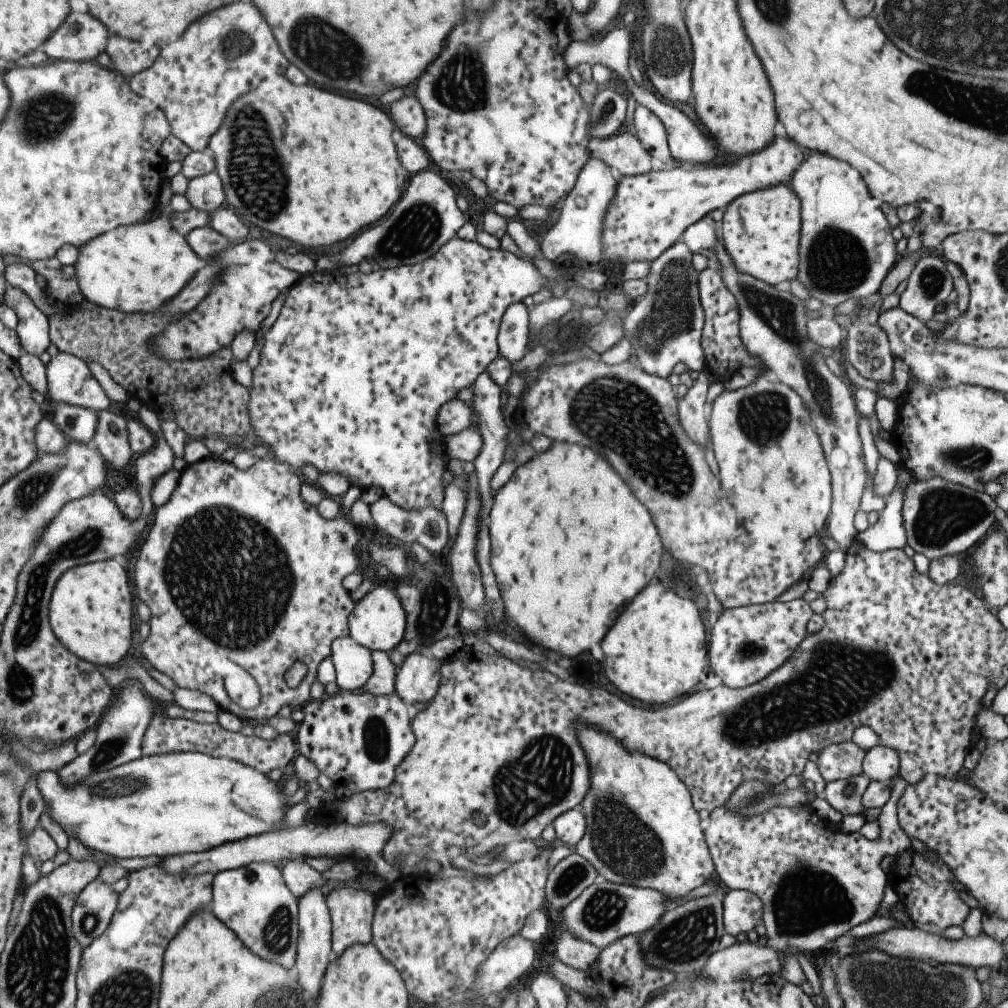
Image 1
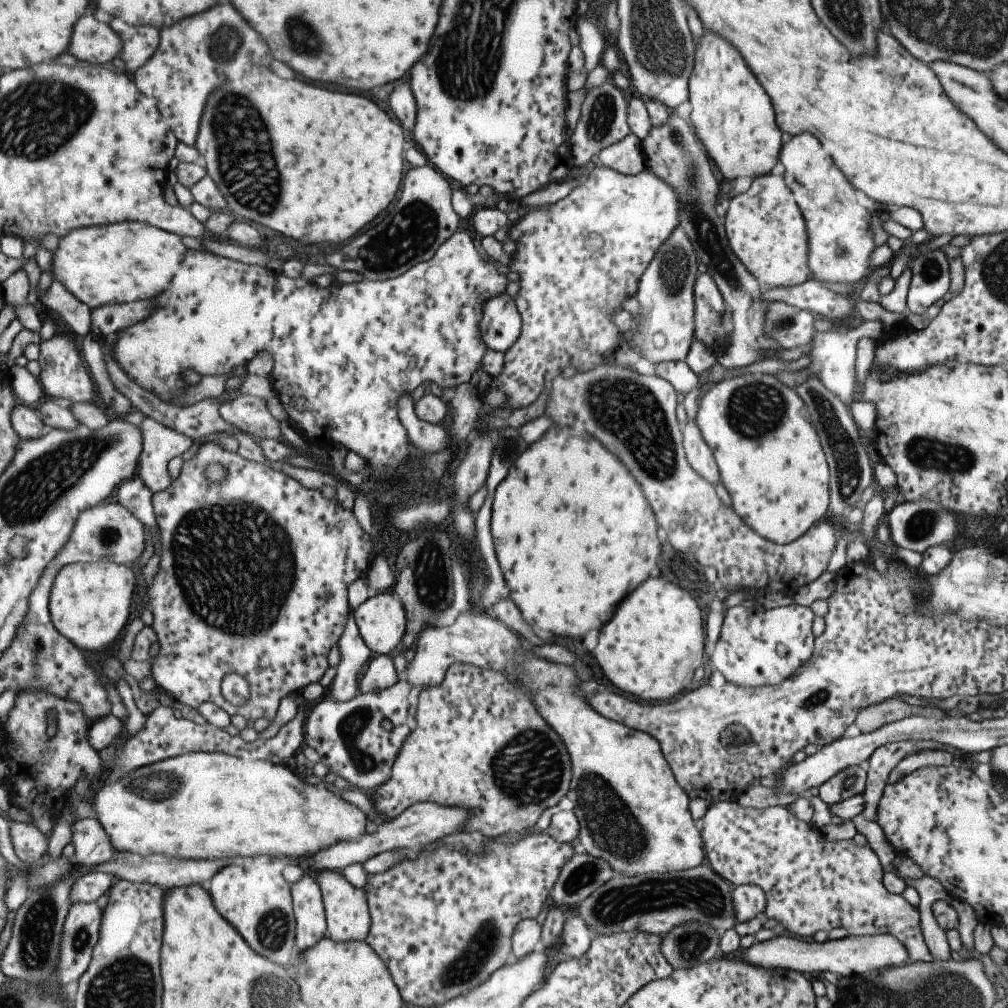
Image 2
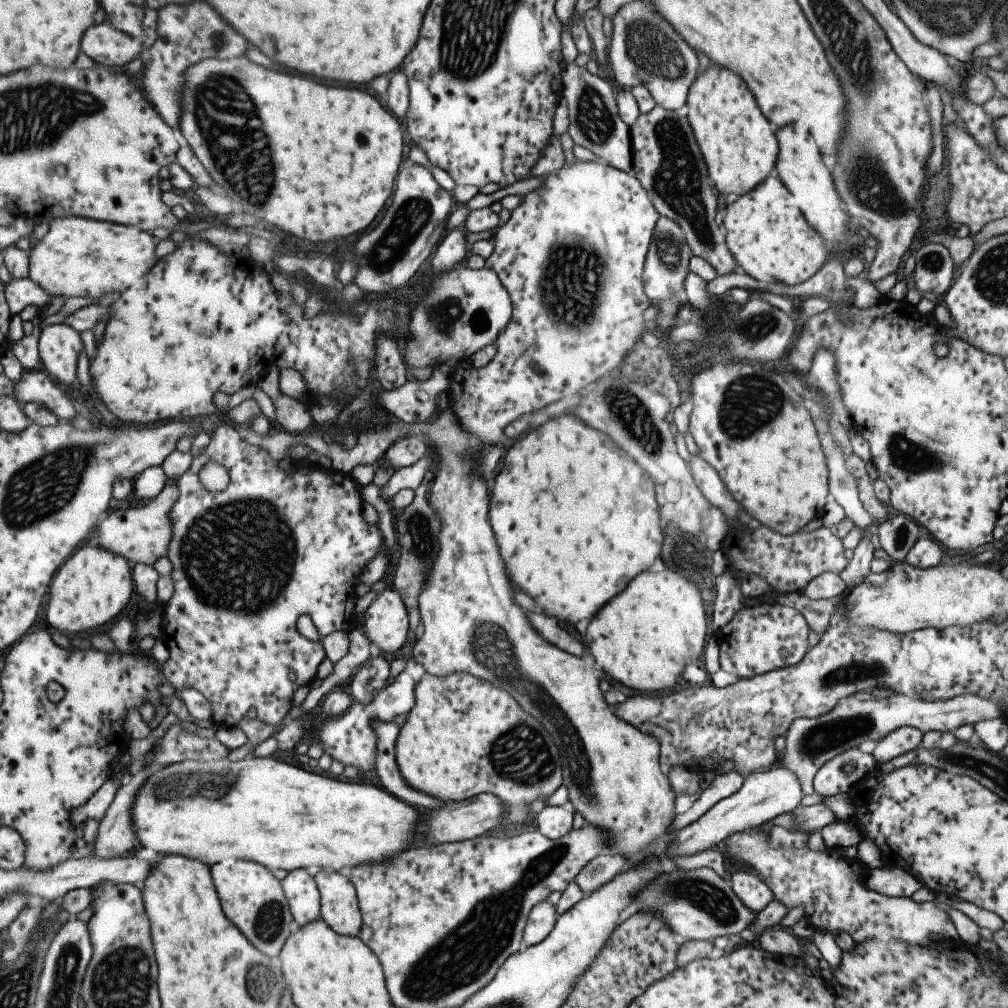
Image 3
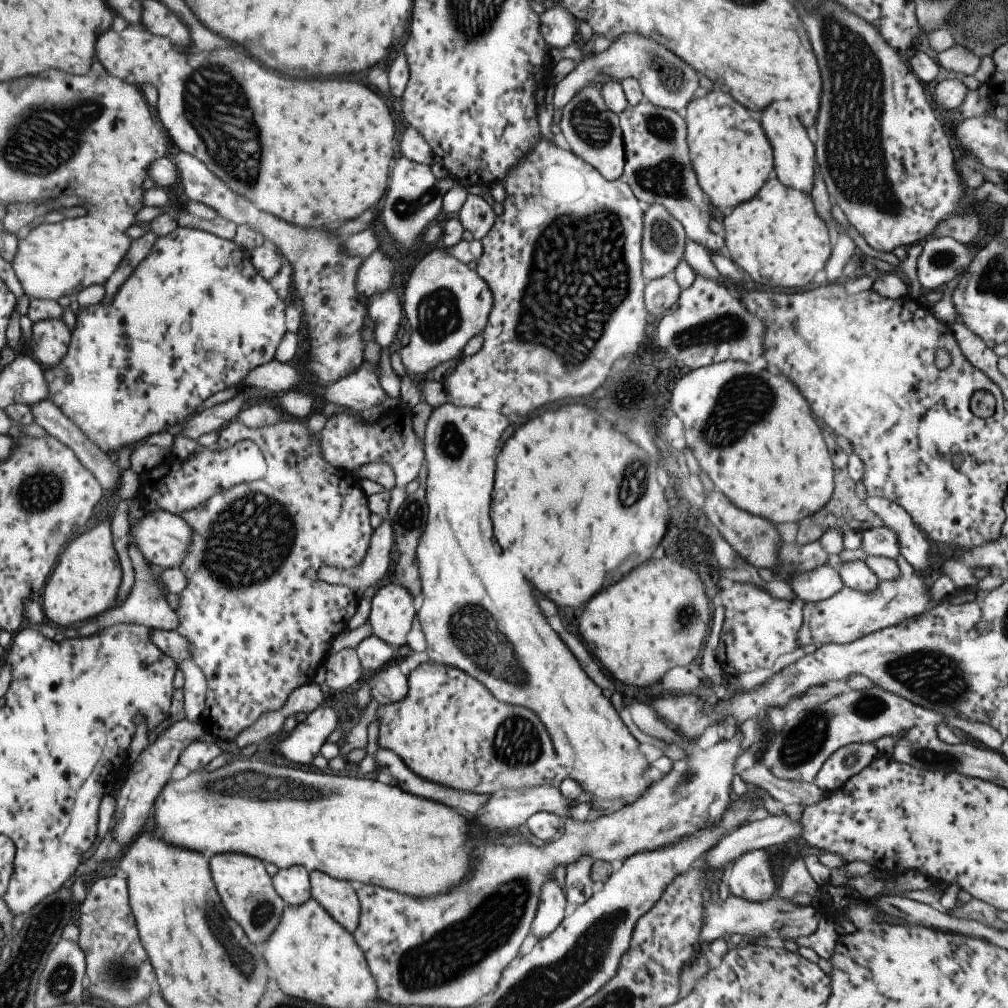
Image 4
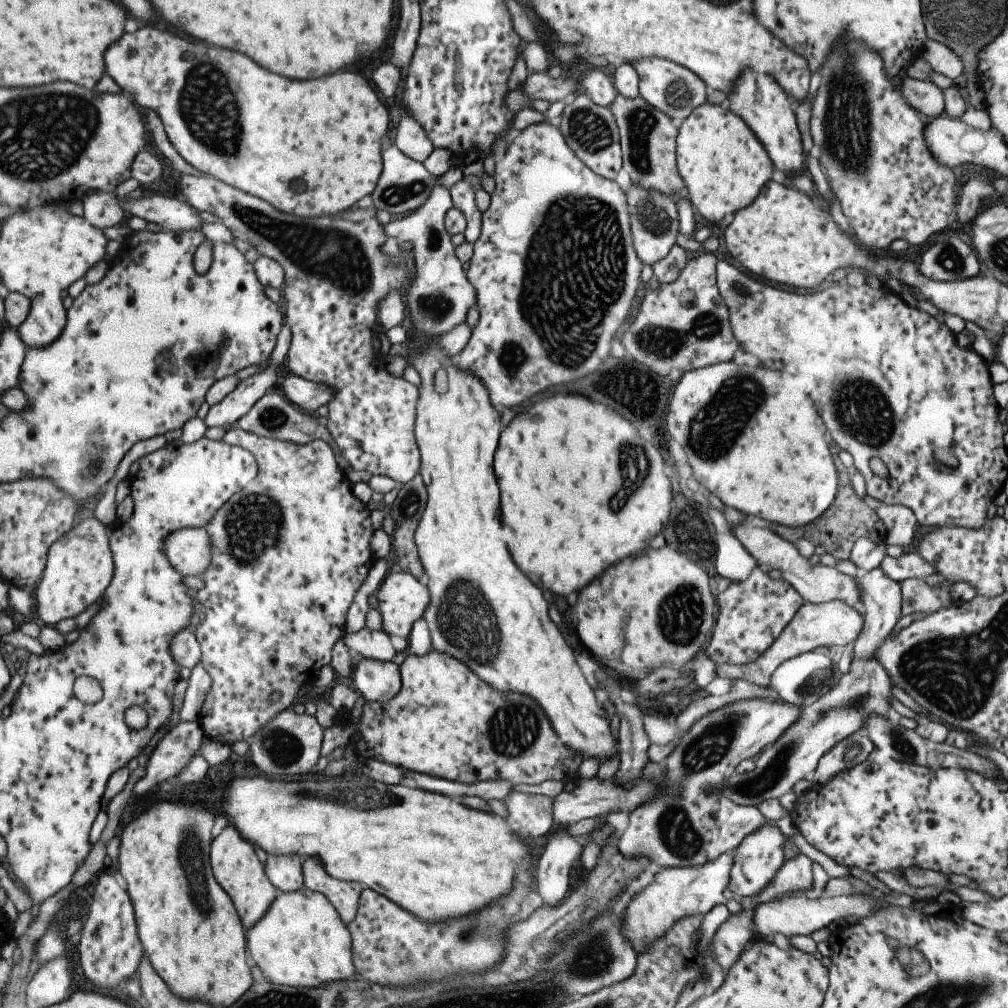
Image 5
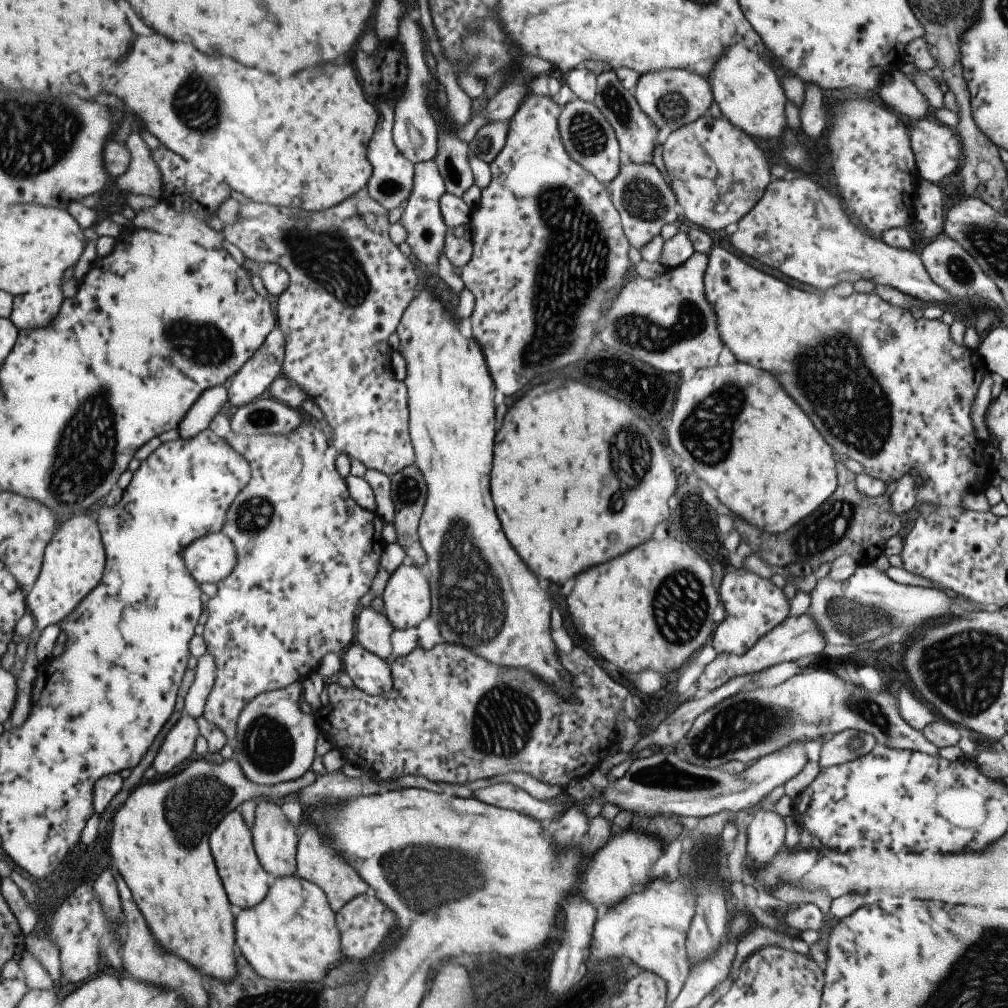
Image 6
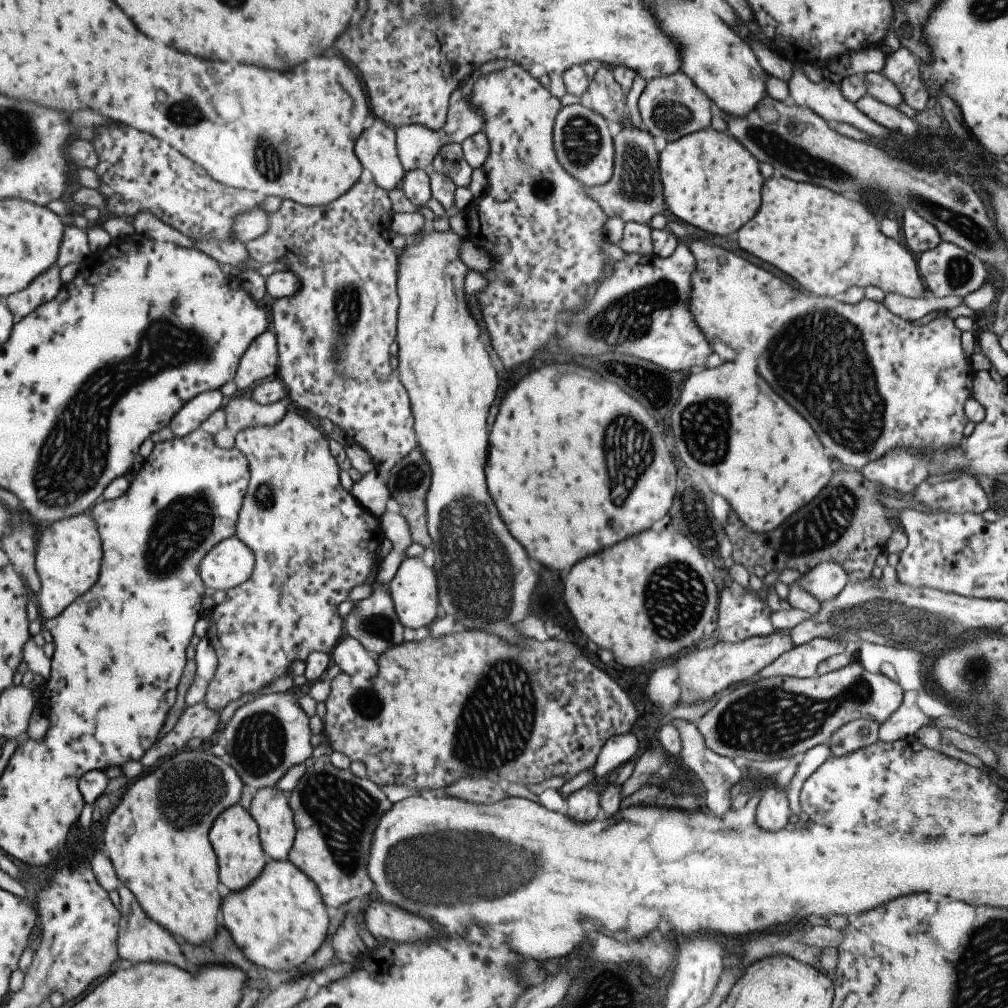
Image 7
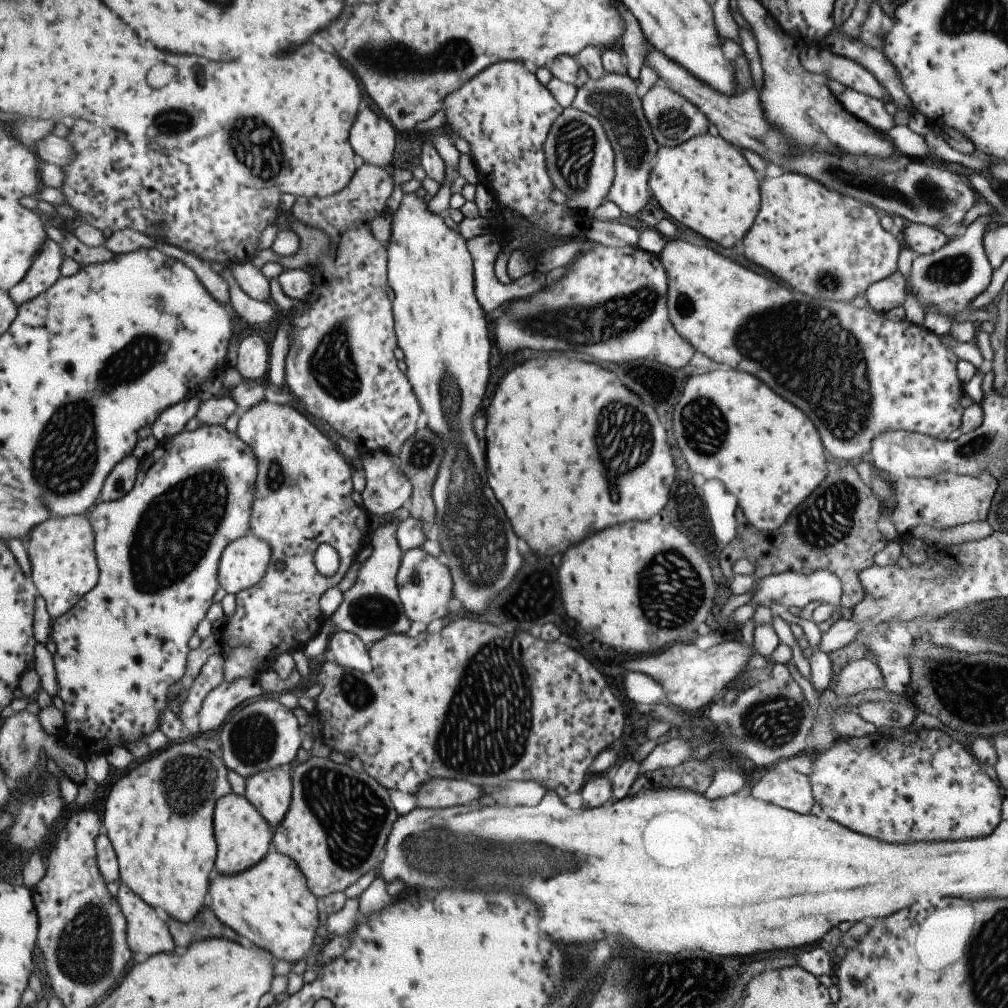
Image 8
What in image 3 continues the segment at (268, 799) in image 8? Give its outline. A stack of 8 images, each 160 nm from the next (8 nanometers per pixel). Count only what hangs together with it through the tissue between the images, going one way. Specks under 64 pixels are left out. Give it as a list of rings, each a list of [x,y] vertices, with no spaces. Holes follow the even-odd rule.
[[[303,868],[289,871],[280,884],[297,926],[305,926],[320,917],[320,897],[314,878]]]

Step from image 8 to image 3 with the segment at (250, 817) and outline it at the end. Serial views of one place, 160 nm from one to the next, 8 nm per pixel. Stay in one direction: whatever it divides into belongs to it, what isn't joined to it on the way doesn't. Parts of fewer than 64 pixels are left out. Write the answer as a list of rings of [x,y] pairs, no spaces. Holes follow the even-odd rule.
[[[225,859],[213,864],[208,871],[227,921],[241,930],[249,944],[262,955],[277,958],[287,936],[299,928],[291,917],[280,881],[267,868],[242,859]]]

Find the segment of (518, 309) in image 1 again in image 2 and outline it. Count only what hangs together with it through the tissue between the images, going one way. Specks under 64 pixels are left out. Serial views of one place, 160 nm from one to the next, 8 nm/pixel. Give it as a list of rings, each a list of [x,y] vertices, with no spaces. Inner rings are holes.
[[[507,294],[483,300],[477,328],[479,338],[487,349],[505,354],[505,350],[517,340],[521,332],[521,318],[514,300]]]

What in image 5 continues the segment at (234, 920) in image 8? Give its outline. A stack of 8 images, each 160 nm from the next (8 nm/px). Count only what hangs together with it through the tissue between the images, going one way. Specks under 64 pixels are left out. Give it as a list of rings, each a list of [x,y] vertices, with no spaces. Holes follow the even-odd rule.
[[[304,886],[296,891],[277,891],[264,915],[244,931],[247,956],[259,967],[262,975],[272,983],[288,987],[319,987],[333,980],[357,977],[352,963],[350,934],[331,903],[319,892]]]

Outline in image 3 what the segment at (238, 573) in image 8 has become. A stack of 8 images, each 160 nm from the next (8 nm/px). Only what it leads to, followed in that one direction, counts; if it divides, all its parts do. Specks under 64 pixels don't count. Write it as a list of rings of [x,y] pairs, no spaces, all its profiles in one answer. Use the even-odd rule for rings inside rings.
[[[167,478],[161,493],[143,506],[129,508],[127,505],[114,512],[107,512],[98,524],[94,525],[97,531],[95,542],[97,548],[103,548],[105,552],[113,552],[117,556],[129,562],[151,565],[159,556],[166,556],[171,538],[169,526],[169,508],[173,506],[178,498],[178,489],[175,480]]]

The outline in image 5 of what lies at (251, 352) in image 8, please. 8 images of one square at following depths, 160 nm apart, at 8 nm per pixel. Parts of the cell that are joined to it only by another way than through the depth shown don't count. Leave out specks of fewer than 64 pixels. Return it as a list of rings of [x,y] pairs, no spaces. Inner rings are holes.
[[[283,323],[277,333],[274,347],[268,356],[266,367],[247,378],[237,381],[237,384],[217,404],[210,406],[204,417],[205,426],[222,426],[224,429],[235,426],[236,420],[241,418],[241,416],[243,416],[259,398],[274,387],[275,378],[277,378],[277,368],[283,362],[283,364],[285,364],[289,343],[289,327]]]

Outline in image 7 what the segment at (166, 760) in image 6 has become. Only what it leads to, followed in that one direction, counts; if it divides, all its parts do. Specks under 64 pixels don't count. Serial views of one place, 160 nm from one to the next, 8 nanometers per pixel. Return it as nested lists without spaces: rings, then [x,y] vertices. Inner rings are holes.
[[[205,701],[189,704],[179,715],[174,727],[166,732],[154,746],[147,749],[138,760],[144,767],[155,767],[163,757],[187,748],[185,742],[189,738],[199,737],[203,740],[211,739],[214,728],[219,722],[219,711],[210,709]]]

